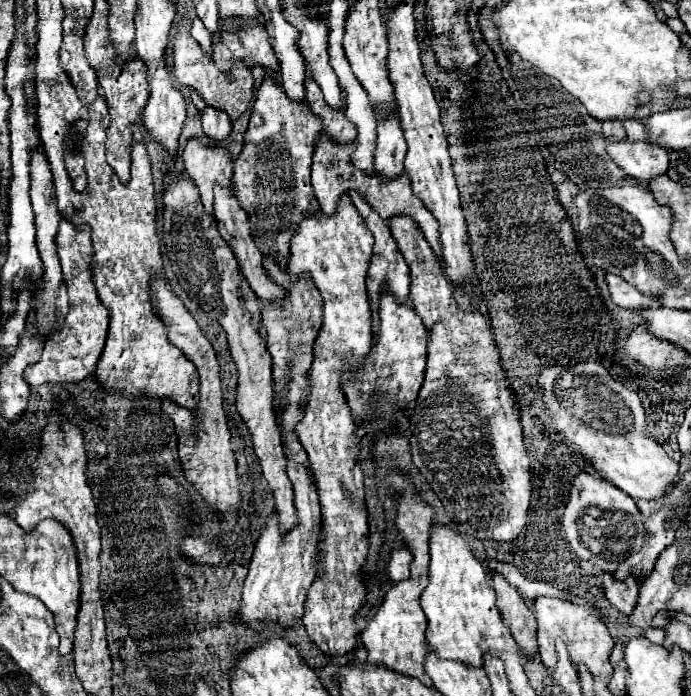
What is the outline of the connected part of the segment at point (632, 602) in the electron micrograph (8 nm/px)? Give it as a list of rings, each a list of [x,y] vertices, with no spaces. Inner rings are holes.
[[[604,576],[604,596],[614,604],[622,614],[630,614],[636,608],[638,602],[638,584],[634,578],[624,580],[618,584],[612,576]]]

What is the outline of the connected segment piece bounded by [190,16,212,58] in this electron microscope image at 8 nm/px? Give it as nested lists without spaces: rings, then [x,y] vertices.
[[[196,16],[190,20],[190,34],[192,34],[192,38],[200,44],[200,48],[212,58],[212,36],[210,36],[210,32],[204,30],[202,22],[198,22]]]

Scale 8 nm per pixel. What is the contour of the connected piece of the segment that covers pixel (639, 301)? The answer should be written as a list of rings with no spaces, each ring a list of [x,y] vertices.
[[[606,274],[606,282],[610,288],[612,300],[622,308],[644,310],[644,308],[660,308],[662,306],[656,296],[642,294],[638,288],[634,288],[632,284],[628,284],[624,278],[620,278],[616,274]]]

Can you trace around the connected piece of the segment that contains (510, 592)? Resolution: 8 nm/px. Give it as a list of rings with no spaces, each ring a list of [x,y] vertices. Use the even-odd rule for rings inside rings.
[[[492,576],[492,588],[496,592],[496,606],[502,612],[502,622],[514,636],[520,646],[522,656],[534,658],[538,654],[536,642],[536,618],[526,602],[518,596],[516,588],[512,588],[502,576]]]

